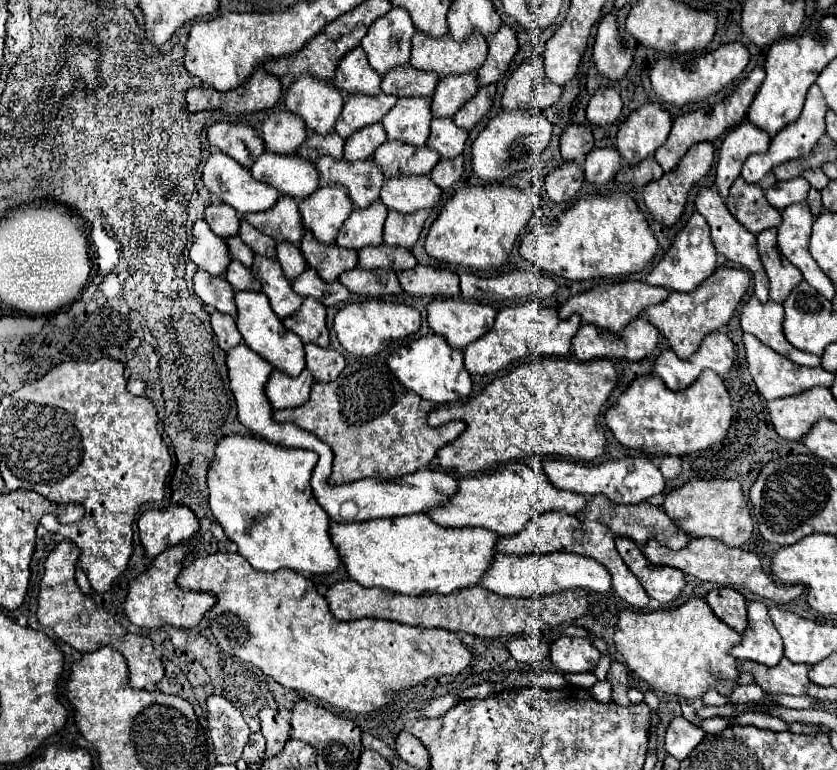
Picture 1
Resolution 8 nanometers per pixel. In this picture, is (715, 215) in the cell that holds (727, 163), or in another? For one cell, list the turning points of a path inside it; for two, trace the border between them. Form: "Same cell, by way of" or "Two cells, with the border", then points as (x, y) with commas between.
Two cells, with the border (714, 186), (717, 188), (717, 193), (720, 193), (720, 196), (725, 201)

